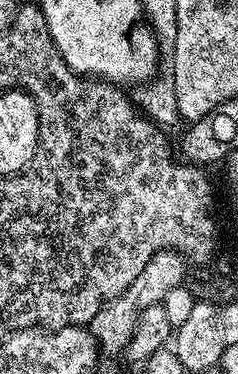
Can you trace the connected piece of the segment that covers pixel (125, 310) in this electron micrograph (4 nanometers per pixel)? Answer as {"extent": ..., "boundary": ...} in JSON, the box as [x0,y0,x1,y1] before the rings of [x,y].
{"extent":[89,251,187,354],"boundary":[[[159,251],[155,254],[125,293],[107,303],[100,313],[93,317],[89,330],[96,342],[100,344],[100,348],[106,354],[107,352],[117,353],[121,349],[126,350],[135,335],[140,317],[153,305],[163,303],[169,291],[184,284],[185,269],[187,269],[186,260],[178,252]]]}

